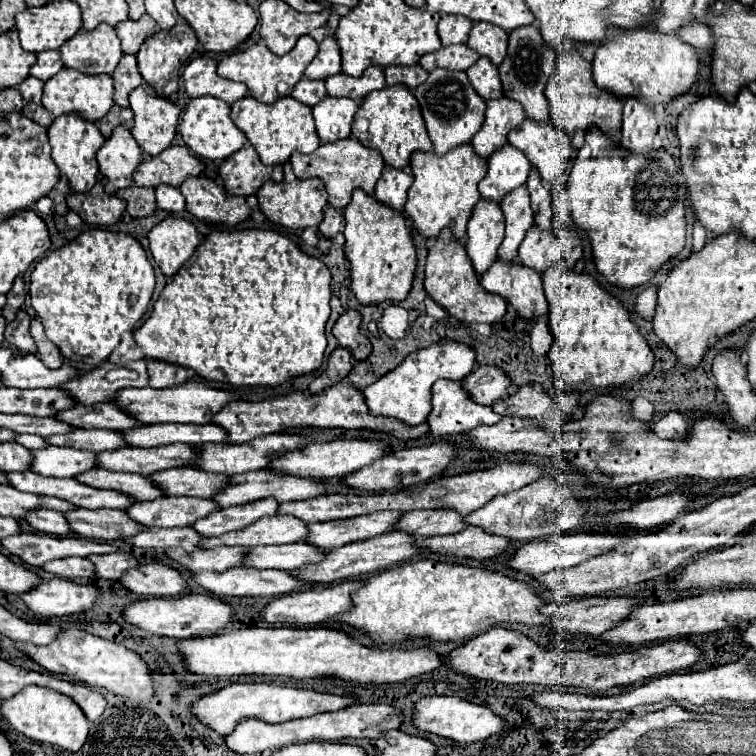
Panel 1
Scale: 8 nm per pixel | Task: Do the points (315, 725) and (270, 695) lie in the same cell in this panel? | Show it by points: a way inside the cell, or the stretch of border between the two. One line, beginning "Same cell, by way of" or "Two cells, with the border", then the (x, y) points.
Two cells, with the border (257, 720), (263, 720), (268, 724), (283, 724), (290, 720), (307, 718), (308, 716), (315, 716), (326, 712), (337, 712), (338, 710)

